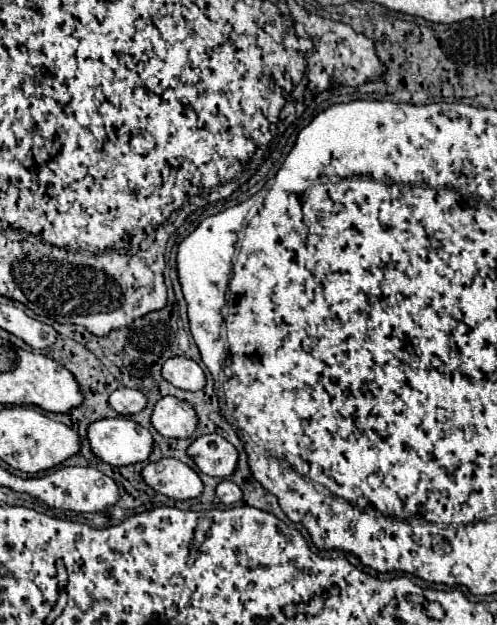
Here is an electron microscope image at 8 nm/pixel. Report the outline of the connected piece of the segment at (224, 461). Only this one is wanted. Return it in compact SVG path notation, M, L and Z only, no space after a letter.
M217 433L197 437L187 447L187 455L195 461L199 471L211 477L225 479L235 471L237 465L237 449Z

